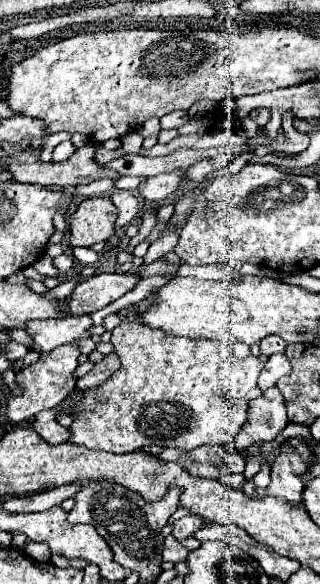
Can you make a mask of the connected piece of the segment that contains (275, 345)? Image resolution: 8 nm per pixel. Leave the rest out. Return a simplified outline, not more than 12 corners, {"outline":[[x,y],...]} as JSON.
{"outline":[[268,335],[260,341],[260,351],[266,357],[284,353],[286,341]]}

